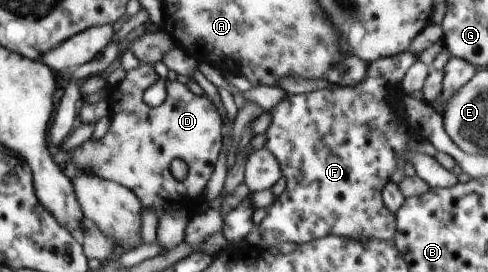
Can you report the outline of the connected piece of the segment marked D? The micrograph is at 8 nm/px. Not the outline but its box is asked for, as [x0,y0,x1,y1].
[74,63,224,219]

